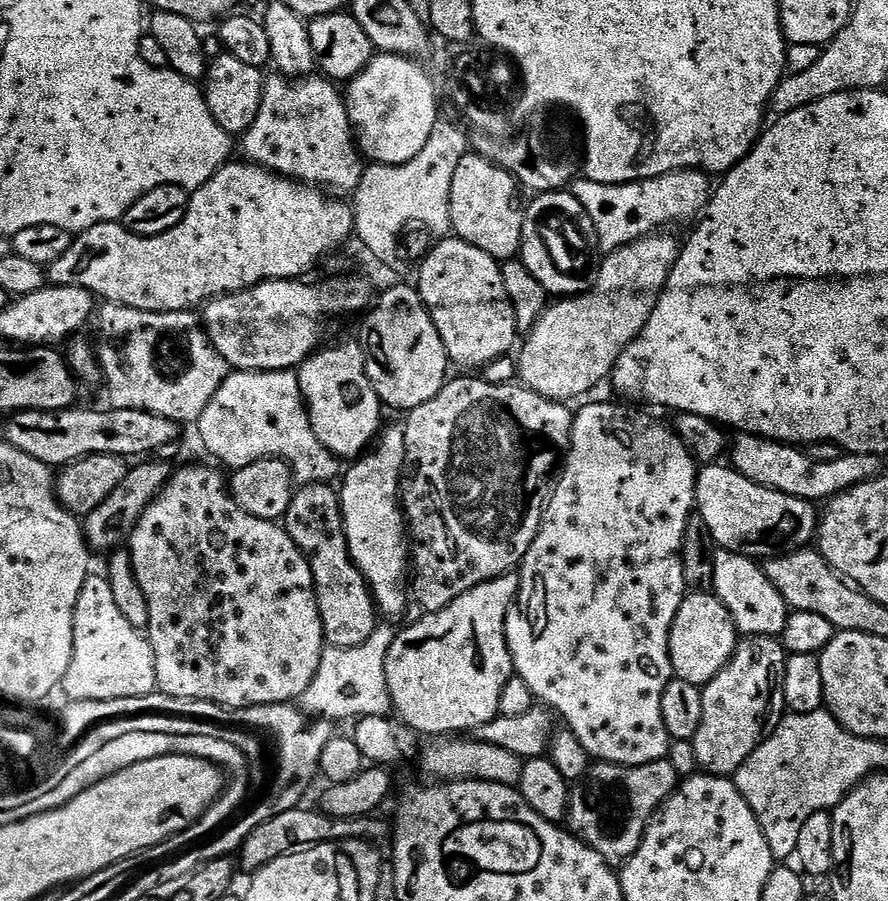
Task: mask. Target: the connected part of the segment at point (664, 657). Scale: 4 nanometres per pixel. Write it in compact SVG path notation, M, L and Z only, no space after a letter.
M616 403L620 404L588 404L581 412L575 413L572 446L568 450L560 479L556 482L552 499L548 501L538 534L518 568L520 593L508 612L506 638L515 675L530 686L533 697L541 705L547 706L558 716L560 712L563 723L575 734L578 742L586 746L589 757L606 764L625 764L629 768L662 760L669 755L670 737L662 722L662 694L674 679L672 659L668 653L668 635L678 614L678 606L682 606L686 595L680 552L684 548L688 519L693 516L696 506L698 461L671 427L663 428L656 424L654 417L635 412L632 409L635 407L627 403Z

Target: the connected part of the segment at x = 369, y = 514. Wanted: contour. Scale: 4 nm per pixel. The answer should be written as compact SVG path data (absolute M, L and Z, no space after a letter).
M399 423L397 425L392 424L388 429L387 428L388 425L379 433L374 447L359 457L359 459L349 467L353 467L349 472L347 469L347 471L343 473L342 481L344 480L344 485L339 485L338 495L340 498L340 509L344 515L344 533L348 539L348 552L352 555L352 560L356 563L357 568L360 569L361 574L364 575L364 579L368 581L369 588L372 589L372 597L376 599L376 607L379 615L384 618L392 618L388 616L402 615L408 608L408 600L410 604L410 536L406 531L406 521L402 511L402 477L406 471L406 438L404 437L404 429Z

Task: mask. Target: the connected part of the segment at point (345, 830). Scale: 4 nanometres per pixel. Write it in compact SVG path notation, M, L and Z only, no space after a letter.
M307 806L288 808L286 814L274 814L266 822L262 822L246 837L244 844L238 850L238 864L248 874L254 874L259 868L264 868L270 862L288 855L290 852L312 848L316 844L329 844L332 840L367 840L376 842L379 836L389 835L390 828L383 824L380 818L361 818L347 820L328 816L323 810L316 812Z

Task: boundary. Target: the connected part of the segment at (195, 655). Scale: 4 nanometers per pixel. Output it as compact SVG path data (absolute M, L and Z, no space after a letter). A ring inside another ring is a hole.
M192 464L189 468L178 469L177 472L175 469L169 475L168 484L161 490L160 497L144 511L136 524L136 529L126 541L127 551L132 554L132 565L138 578L138 586L142 586L142 594L146 594L146 602L150 606L150 622L146 635L148 641L152 643L156 687L168 696L183 700L205 700L211 704L219 704L225 710L299 701L310 686L320 665L320 656L326 647L312 571L307 558L294 546L290 534L283 526L274 520L254 518L246 510L242 510L242 506L238 506L238 502L232 497L229 481L219 472L221 469L216 468Z

